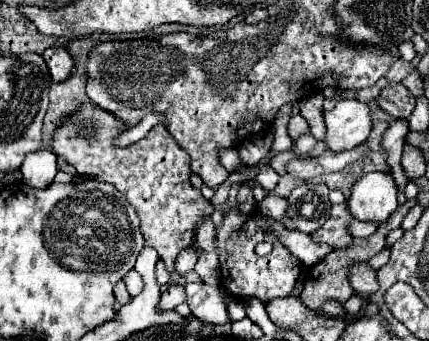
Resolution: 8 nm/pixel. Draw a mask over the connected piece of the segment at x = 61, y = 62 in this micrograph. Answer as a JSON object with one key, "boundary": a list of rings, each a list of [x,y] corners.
{"boundary":[[[52,46],[42,56],[44,56],[44,60],[46,60],[48,68],[50,68],[50,74],[52,74],[54,82],[64,82],[72,74],[74,60],[72,60],[72,56],[70,56],[70,52],[66,48]]]}

